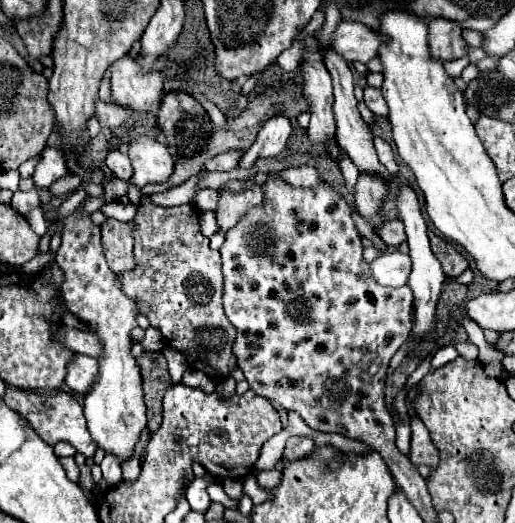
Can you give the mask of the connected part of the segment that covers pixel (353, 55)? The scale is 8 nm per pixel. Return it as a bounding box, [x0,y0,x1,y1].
[334,22,380,62]

